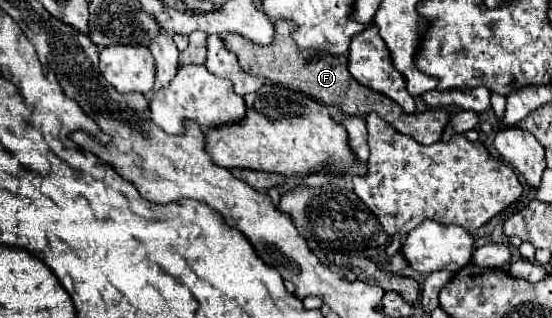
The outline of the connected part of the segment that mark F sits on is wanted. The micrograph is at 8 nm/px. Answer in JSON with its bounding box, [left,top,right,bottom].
[223,23,449,145]

